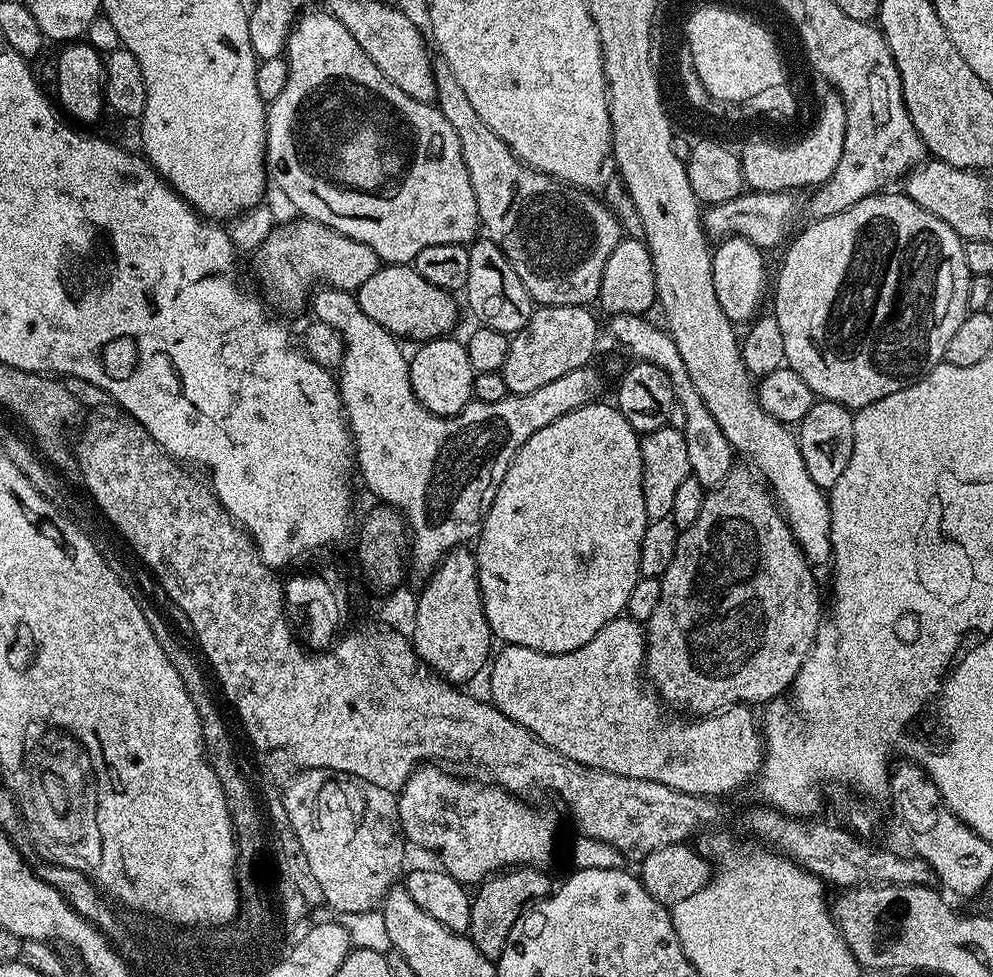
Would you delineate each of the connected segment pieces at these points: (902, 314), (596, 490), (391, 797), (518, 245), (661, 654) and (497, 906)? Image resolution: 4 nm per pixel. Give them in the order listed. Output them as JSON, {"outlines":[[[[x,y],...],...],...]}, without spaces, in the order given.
{"outlines":[[[[884,190],[875,196],[867,196],[854,206],[842,210],[842,214],[834,214],[825,220],[809,223],[809,228],[792,245],[787,245],[788,253],[780,264],[780,274],[774,278],[774,314],[778,318],[778,326],[782,326],[782,342],[786,345],[784,359],[787,367],[792,368],[794,374],[798,374],[798,378],[802,378],[802,382],[806,382],[806,386],[810,386],[810,390],[819,399],[833,400],[853,410],[870,406],[890,394],[898,394],[898,390],[922,379],[931,368],[941,363],[954,330],[962,326],[965,316],[970,311],[968,291],[972,276],[966,266],[964,241],[957,232],[950,230],[950,226],[946,226],[946,222],[942,222],[942,218],[930,214],[930,210],[922,210],[922,206],[918,206],[918,202],[914,202],[903,191],[892,191],[896,190]]],[[[593,402],[578,410],[570,410],[562,414],[562,418],[550,422],[550,426],[542,426],[538,434],[530,434],[530,438],[526,438],[526,442],[510,462],[498,486],[498,494],[494,494],[494,502],[486,514],[484,525],[480,528],[479,537],[474,544],[474,555],[482,594],[482,606],[493,637],[504,644],[526,646],[530,650],[538,650],[546,654],[562,654],[578,650],[586,646],[586,642],[590,642],[590,638],[594,638],[594,634],[598,634],[602,626],[615,620],[627,609],[630,590],[634,590],[634,586],[641,578],[642,534],[649,521],[646,514],[646,502],[642,498],[641,437],[630,426],[630,422],[626,422],[619,408],[611,403],[608,403],[609,405],[600,403]]],[[[306,768],[294,777],[291,784],[283,789],[282,799],[284,801],[284,809],[286,814],[292,817],[292,824],[295,824],[296,830],[300,834],[300,839],[304,843],[304,849],[311,861],[312,868],[315,868],[316,876],[320,877],[320,883],[323,884],[325,900],[333,913],[337,912],[365,912],[371,908],[376,908],[383,901],[384,895],[393,888],[397,883],[396,880],[405,871],[404,868],[404,848],[406,849],[406,841],[404,833],[400,830],[400,815],[398,814],[398,806],[396,805],[398,796],[396,792],[391,792],[380,786],[374,786],[372,782],[366,782],[357,776],[347,776],[344,772],[332,772],[328,768]]],[[[444,61],[433,63],[435,78],[436,104],[441,114],[454,126],[454,134],[458,134],[458,146],[462,146],[462,158],[469,172],[470,185],[474,190],[474,201],[477,202],[479,227],[487,239],[493,240],[500,247],[504,257],[514,266],[514,274],[522,278],[522,286],[532,296],[537,305],[578,304],[588,306],[599,297],[602,286],[602,270],[606,270],[606,258],[614,254],[614,246],[622,239],[622,225],[615,211],[608,208],[593,193],[582,188],[571,187],[545,172],[537,172],[535,168],[524,164],[512,153],[510,146],[478,118],[478,110],[470,106],[470,98],[466,98],[466,90],[462,90],[458,78],[454,78],[454,70]]],[[[743,466],[733,467],[732,471],[726,477],[724,481],[721,482],[716,488],[711,489],[705,495],[704,501],[702,502],[702,510],[698,510],[698,518],[694,518],[694,526],[683,529],[680,532],[680,537],[678,538],[678,546],[674,550],[674,562],[670,562],[670,566],[666,566],[664,575],[659,577],[660,589],[662,590],[662,598],[658,598],[658,606],[654,606],[654,614],[650,614],[650,618],[646,622],[646,643],[644,646],[644,671],[643,675],[646,677],[647,683],[651,685],[657,696],[660,697],[661,701],[665,705],[671,706],[676,710],[684,710],[680,708],[689,708],[691,715],[693,717],[699,718],[702,716],[711,716],[717,712],[722,712],[726,708],[731,708],[733,706],[748,705],[757,706],[756,704],[767,705],[769,702],[767,700],[772,700],[775,696],[780,696],[789,691],[792,687],[793,680],[796,679],[796,672],[802,666],[802,662],[806,657],[808,657],[808,652],[814,646],[816,641],[816,635],[820,629],[820,621],[822,619],[822,613],[820,613],[820,588],[816,585],[816,576],[814,573],[813,565],[808,563],[808,560],[804,556],[804,551],[798,546],[798,542],[794,538],[794,534],[790,530],[787,520],[784,519],[777,501],[774,499],[771,491],[761,481],[758,479],[757,473],[753,471],[751,467]]],[[[517,866],[498,872],[494,876],[489,876],[475,889],[472,896],[472,909],[470,910],[470,926],[466,933],[472,945],[490,961],[497,961],[502,954],[502,950],[506,946],[506,938],[510,938],[510,930],[514,926],[514,922],[518,922],[518,918],[524,915],[526,906],[531,905],[537,900],[543,900],[545,896],[553,891],[554,884],[548,881],[547,871],[541,868],[533,868],[531,866]]]]}

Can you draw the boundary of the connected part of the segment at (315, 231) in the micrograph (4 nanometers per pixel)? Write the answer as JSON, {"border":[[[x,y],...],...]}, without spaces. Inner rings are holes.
{"border":[[[296,218],[293,224],[288,224],[285,228],[274,227],[255,250],[254,259],[256,268],[264,279],[263,295],[267,303],[280,304],[285,300],[292,308],[300,308],[303,304],[305,307],[309,303],[312,284],[319,285],[320,279],[324,280],[322,282],[325,285],[355,293],[362,282],[366,282],[366,278],[373,276],[382,267],[378,254],[370,246],[305,218]]]}

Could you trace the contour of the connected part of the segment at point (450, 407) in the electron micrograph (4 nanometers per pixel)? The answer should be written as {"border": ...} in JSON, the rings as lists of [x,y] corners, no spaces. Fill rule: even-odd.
{"border":[[[453,338],[426,340],[419,345],[416,353],[411,353],[408,369],[410,386],[416,395],[416,401],[433,416],[457,416],[473,403],[472,383],[476,373],[470,366],[468,349]]]}

